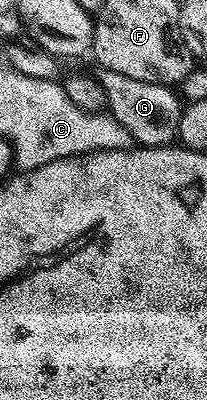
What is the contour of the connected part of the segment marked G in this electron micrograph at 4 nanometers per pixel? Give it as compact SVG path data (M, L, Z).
M103 71L101 82L107 91L107 111L118 123L123 125L131 134L132 140L140 147L166 147L176 142L179 133L179 118L183 112L180 96L174 95L170 86L162 83L150 83L149 81L137 81L133 77L125 77L125 73L113 73Z

